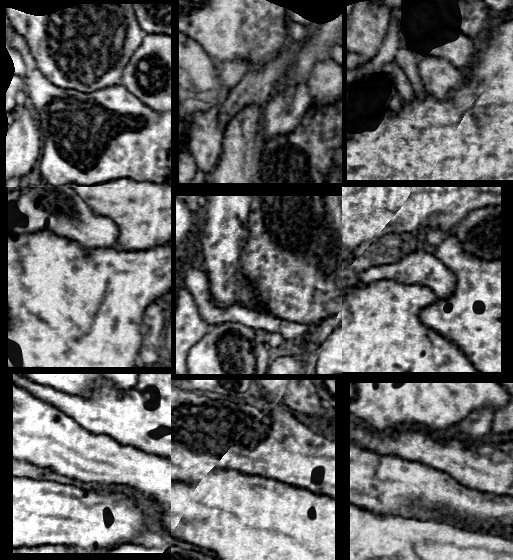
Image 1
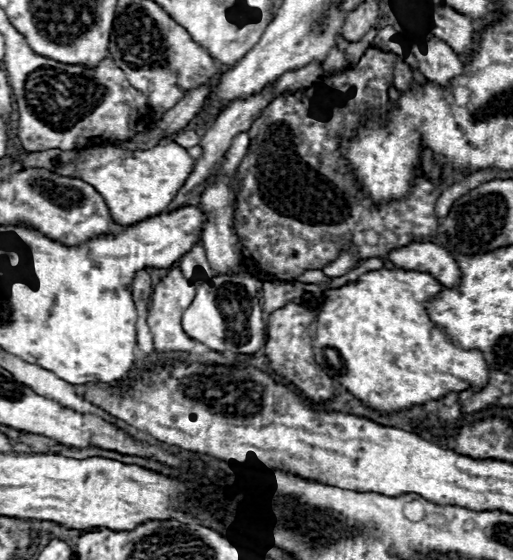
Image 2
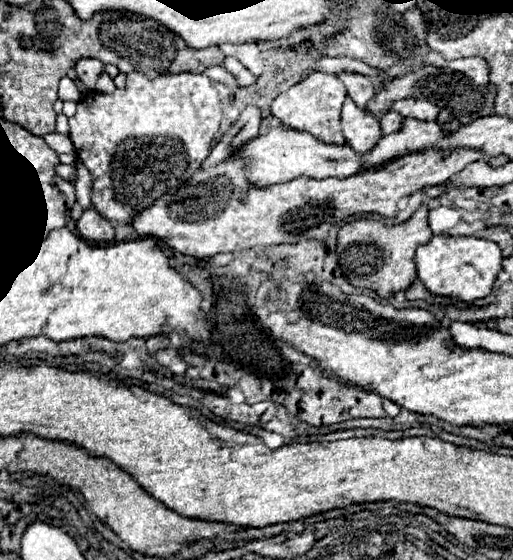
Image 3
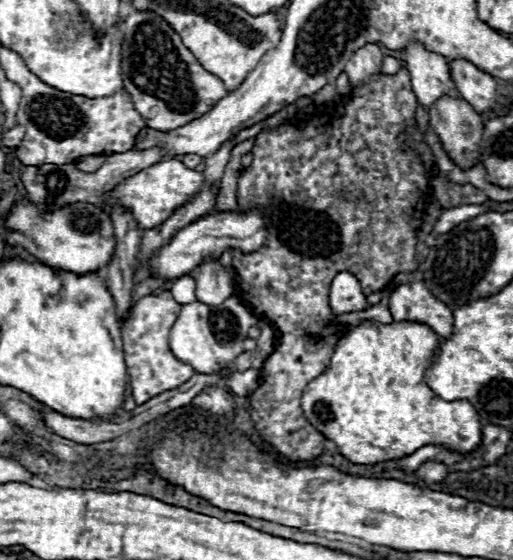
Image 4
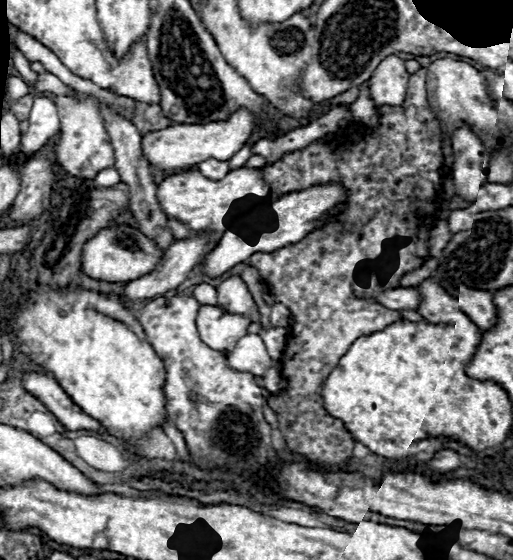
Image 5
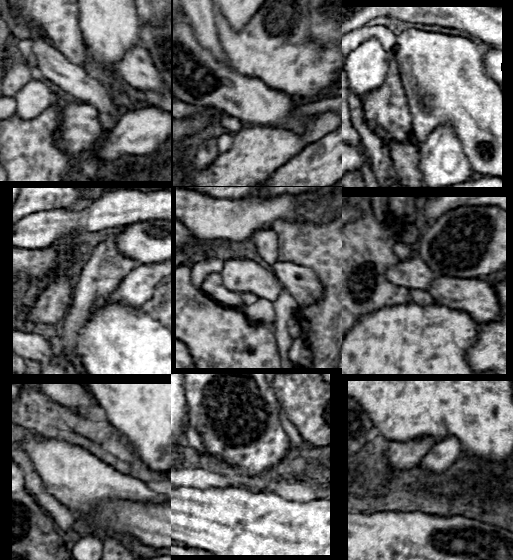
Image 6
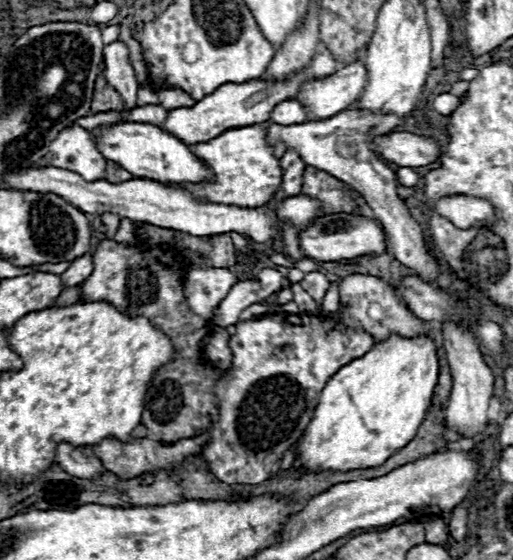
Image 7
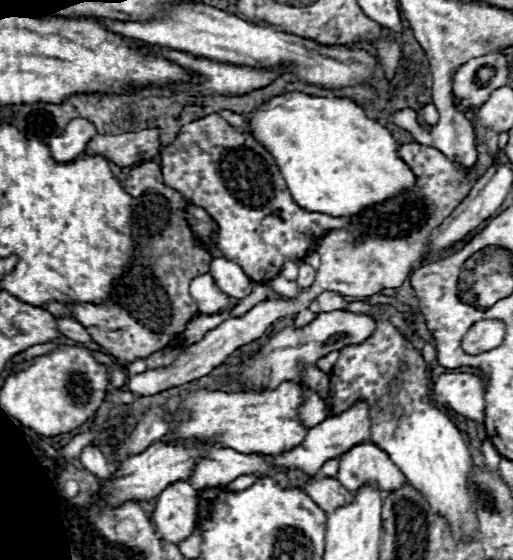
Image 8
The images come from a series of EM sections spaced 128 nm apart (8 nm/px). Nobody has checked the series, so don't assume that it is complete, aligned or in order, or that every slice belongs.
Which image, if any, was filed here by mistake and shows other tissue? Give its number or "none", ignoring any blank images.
3

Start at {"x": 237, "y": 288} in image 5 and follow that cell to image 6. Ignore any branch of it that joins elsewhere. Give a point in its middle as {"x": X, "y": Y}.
{"x": 240, "y": 275}

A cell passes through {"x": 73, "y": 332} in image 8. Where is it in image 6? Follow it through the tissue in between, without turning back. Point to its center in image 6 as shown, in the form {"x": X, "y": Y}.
{"x": 411, "y": 273}

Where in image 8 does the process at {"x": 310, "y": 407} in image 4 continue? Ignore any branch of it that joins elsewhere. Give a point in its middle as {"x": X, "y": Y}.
{"x": 67, "y": 222}

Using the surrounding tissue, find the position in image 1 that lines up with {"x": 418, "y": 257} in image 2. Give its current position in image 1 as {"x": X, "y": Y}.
{"x": 422, "y": 276}

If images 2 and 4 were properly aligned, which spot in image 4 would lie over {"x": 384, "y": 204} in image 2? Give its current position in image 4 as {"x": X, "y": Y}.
{"x": 375, "y": 237}

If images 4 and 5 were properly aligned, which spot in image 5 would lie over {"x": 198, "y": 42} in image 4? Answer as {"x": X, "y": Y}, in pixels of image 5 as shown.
{"x": 217, "y": 34}

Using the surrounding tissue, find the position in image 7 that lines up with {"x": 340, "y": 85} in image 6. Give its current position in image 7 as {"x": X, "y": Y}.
{"x": 169, "y": 84}

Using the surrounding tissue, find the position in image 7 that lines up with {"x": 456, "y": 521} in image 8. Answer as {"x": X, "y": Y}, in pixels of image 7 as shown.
{"x": 394, "y": 31}

